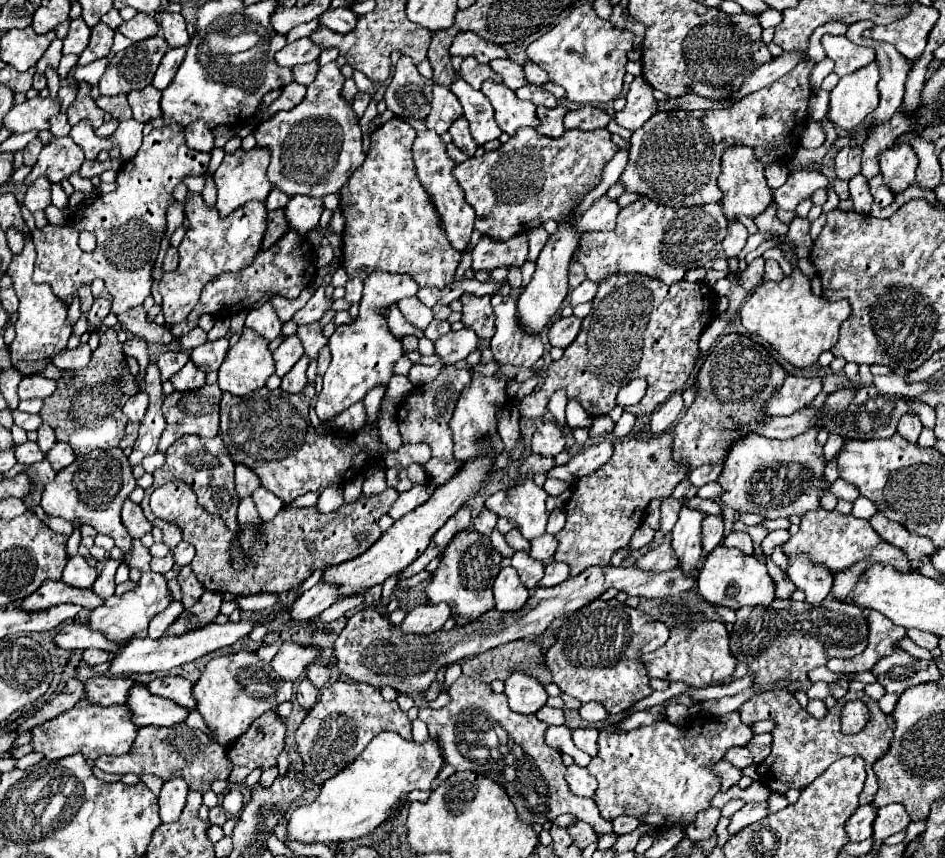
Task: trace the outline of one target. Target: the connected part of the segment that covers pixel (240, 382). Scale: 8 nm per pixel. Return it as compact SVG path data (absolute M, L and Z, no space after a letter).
M245 329L241 339L231 347L231 351L227 353L227 359L219 367L219 387L221 387L221 391L243 397L259 387L263 387L267 377L273 371L275 371L275 365L273 365L273 357L269 351L269 343L263 341L263 337L259 337L259 333L255 333L253 329Z

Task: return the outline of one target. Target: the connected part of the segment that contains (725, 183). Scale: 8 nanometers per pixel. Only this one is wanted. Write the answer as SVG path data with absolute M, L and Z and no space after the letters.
M737 145L731 149L725 149L723 157L721 157L721 175L719 175L719 189L723 191L723 213L729 221L735 221L737 215L745 215L745 217L755 217L759 213L763 213L769 203L773 201L771 189L767 185L767 179L763 175L763 165L759 163L759 159L755 157L755 151L747 145Z

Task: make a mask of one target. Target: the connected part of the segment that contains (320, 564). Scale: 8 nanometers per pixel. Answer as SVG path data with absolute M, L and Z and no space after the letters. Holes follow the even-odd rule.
M169 481L163 487L155 489L151 495L151 511L159 519L179 525L183 531L183 541L187 541L195 547L195 559L191 561L191 567L193 567L197 579L205 585L205 589L217 591L217 593L233 593L239 597L239 595L253 595L253 593L261 593L261 591L287 593L295 585L303 583L315 569L341 565L353 557L359 557L383 535L377 521L381 519L381 515L385 515L389 511L389 507L395 503L397 497L399 497L399 493L395 489L385 489L383 493L377 493L377 495L359 495L357 501L341 505L341 509L337 509L335 513L319 513L315 507L305 507L305 509L303 507L297 507L297 509L283 507L271 521L267 521L267 523L263 521L263 541L261 543L259 543L259 537L255 537L255 533L253 533L255 529L243 529L243 525L239 525L239 531L231 533L219 515L211 515L197 505L197 499L195 499L195 493L191 491L191 487L181 481ZM233 539L239 541L239 545L247 557L247 565L243 569L233 569L233 565L231 565Z

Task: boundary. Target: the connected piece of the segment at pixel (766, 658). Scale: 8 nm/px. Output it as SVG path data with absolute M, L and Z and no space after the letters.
M775 599L771 607L745 607L737 609L737 623L731 633L731 651L739 661L749 663L751 673L755 677L755 685L765 685L765 683L775 683L775 681L789 681L793 683L795 689L807 691L811 687L811 681L807 673L819 665L825 665L833 657L853 657L859 655L867 647L867 617L863 611L855 605L845 605L841 601L825 599L817 605L811 605L807 601L797 603L797 601L779 601Z

